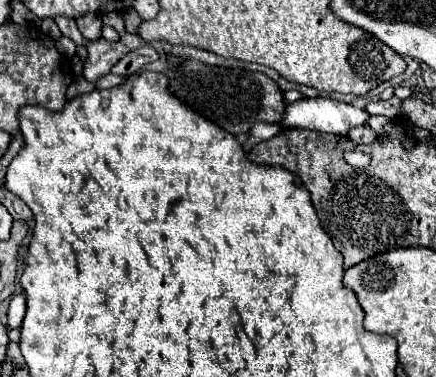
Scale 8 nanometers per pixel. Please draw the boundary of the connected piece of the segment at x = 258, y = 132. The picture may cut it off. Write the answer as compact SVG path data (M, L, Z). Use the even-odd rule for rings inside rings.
M260 122L260 124L252 126L250 140L244 144L244 150L250 150L254 144L258 144L262 140L270 140L272 136L276 136L280 132L282 132L282 126L276 126L276 124L270 124L270 122Z

